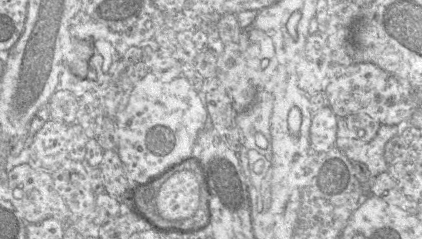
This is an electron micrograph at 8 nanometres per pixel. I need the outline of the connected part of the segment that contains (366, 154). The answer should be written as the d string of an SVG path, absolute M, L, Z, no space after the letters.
M343 117L338 118L338 129L335 147L350 161L365 164L371 177L386 172L388 164L385 160L385 146L397 136L403 126L381 125L376 137L370 142L363 142L353 134L346 125Z

